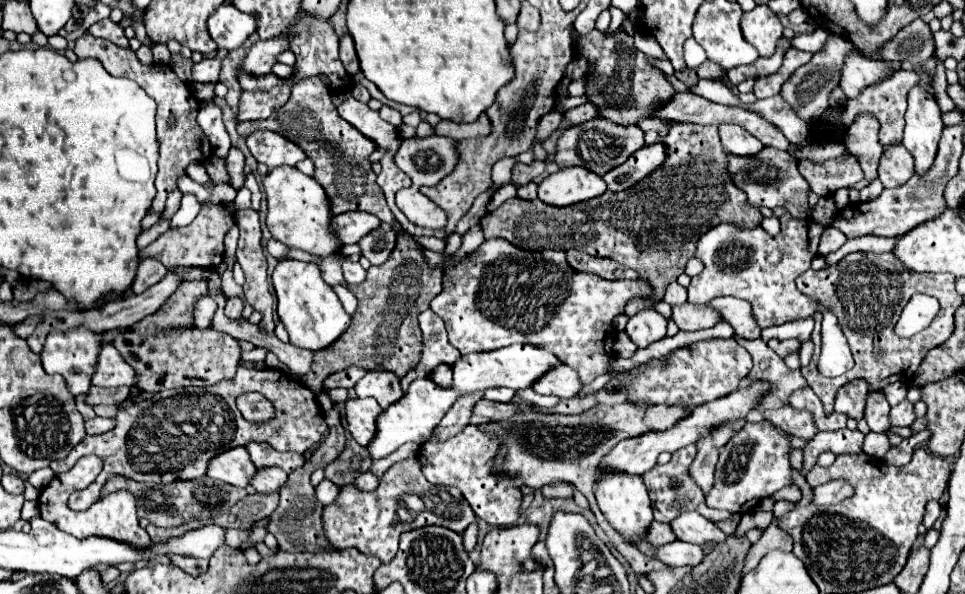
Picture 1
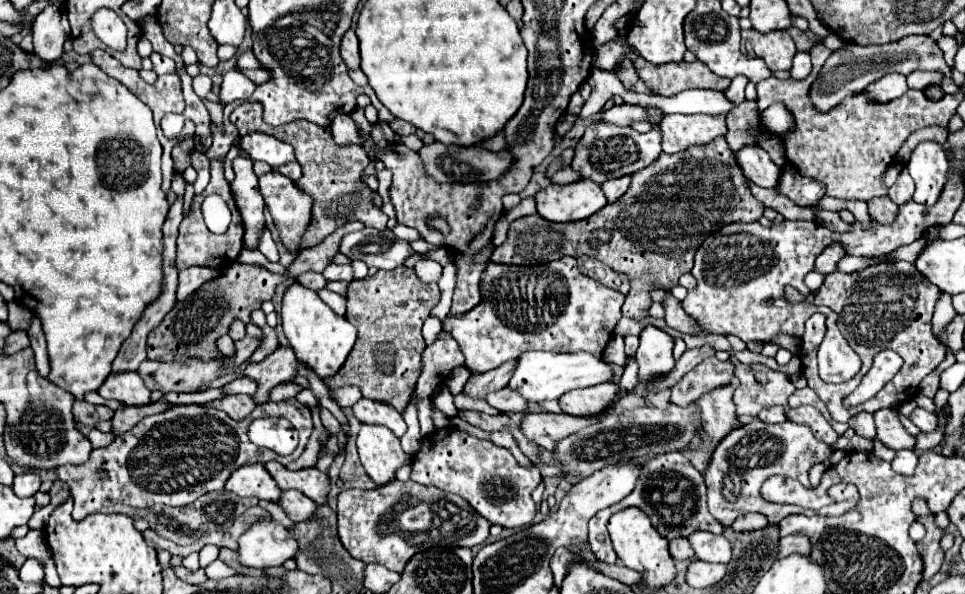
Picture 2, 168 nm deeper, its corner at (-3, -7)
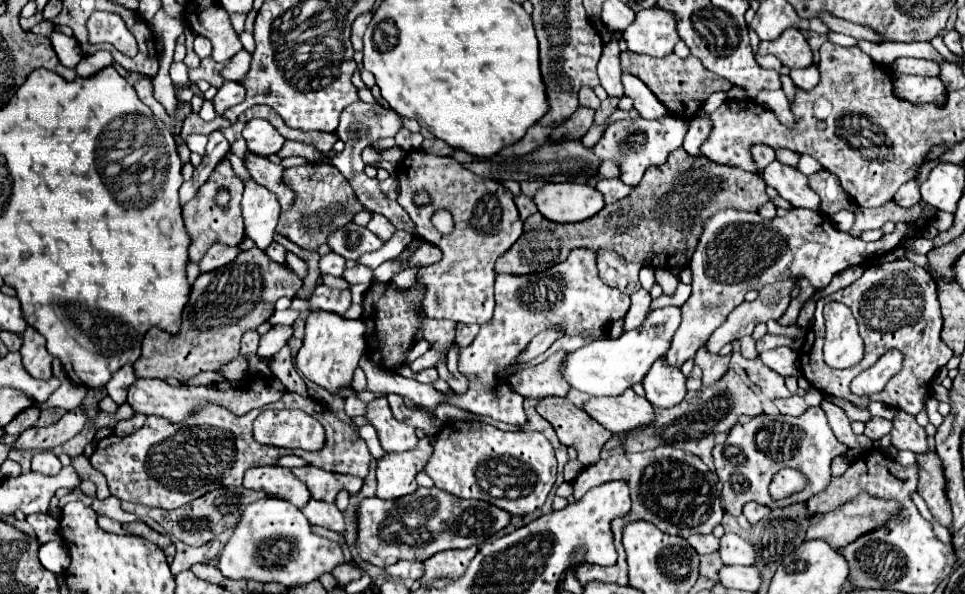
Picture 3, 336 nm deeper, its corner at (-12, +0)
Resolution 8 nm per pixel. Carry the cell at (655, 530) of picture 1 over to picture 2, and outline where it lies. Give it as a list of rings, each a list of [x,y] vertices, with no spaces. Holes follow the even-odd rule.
[[[685,537],[673,539],[673,541],[669,543],[669,551],[671,551],[673,559],[693,559],[693,557],[695,557],[695,551],[693,551],[691,543],[689,543]]]

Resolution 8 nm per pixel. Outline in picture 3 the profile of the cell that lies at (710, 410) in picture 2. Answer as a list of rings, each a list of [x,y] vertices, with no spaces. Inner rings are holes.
[[[700,348],[700,354],[694,356],[694,362],[702,368],[704,372],[704,378],[702,378],[702,384],[708,386],[708,384],[714,384],[718,382],[726,372],[728,372],[728,366],[730,366],[730,356],[718,356],[718,354],[708,354],[706,348]]]

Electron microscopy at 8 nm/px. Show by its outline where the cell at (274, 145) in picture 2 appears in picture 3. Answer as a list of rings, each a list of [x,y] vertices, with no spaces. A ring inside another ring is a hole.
[[[258,118],[246,124],[242,136],[248,144],[248,150],[260,156],[276,154],[286,142],[286,138],[280,136],[280,132],[268,120],[258,120]]]

